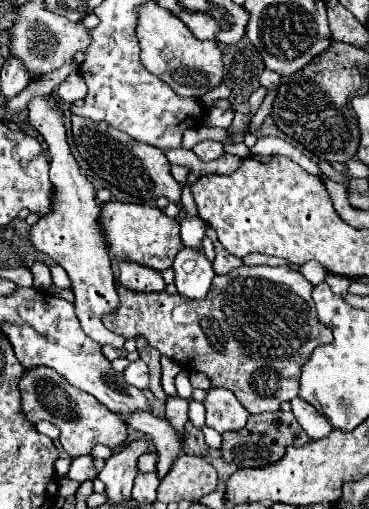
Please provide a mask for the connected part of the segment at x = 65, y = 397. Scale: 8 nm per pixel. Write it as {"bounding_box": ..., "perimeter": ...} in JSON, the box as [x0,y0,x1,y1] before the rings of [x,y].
{"bounding_box":[20,367,128,459],"perimeter":[[[36,367],[36,371],[26,371],[20,379],[20,395],[24,415],[32,423],[46,419],[60,429],[60,445],[72,459],[88,455],[100,443],[116,449],[122,447],[128,439],[128,425],[118,415],[112,415],[112,411],[108,411],[108,407],[104,407],[92,395],[60,379],[60,375],[56,375],[56,371],[52,371],[50,367]]]}

